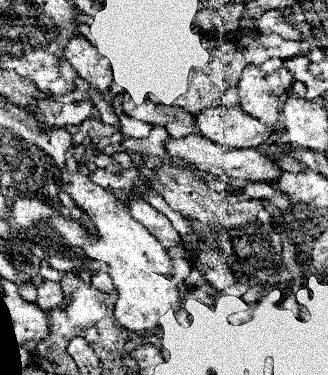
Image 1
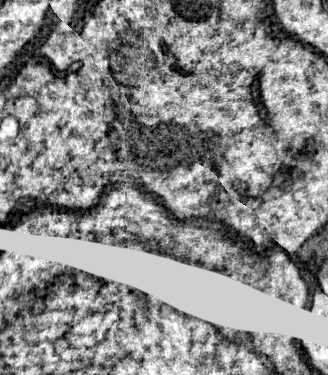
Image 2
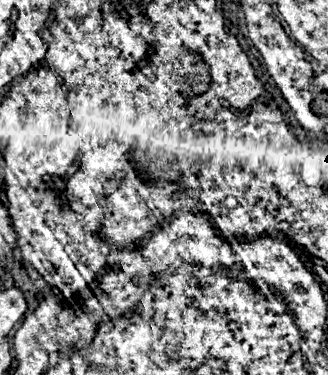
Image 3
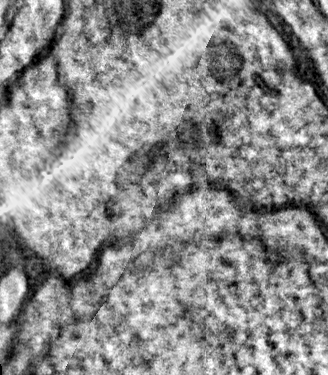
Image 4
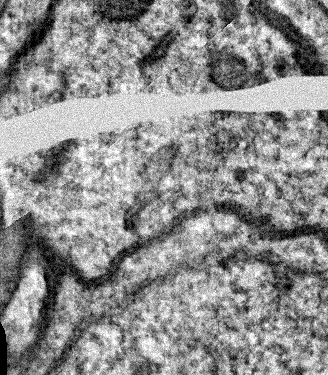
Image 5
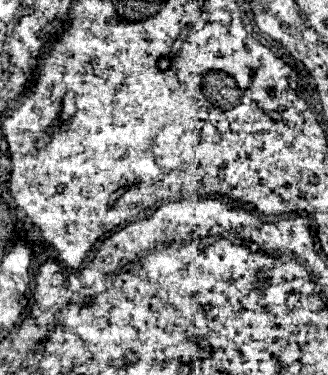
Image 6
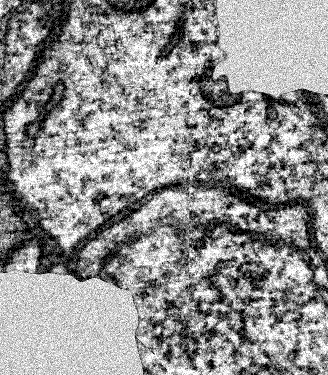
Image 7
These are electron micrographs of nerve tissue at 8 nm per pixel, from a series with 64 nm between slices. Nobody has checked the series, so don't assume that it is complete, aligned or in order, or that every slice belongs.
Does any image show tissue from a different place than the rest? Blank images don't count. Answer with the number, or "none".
1

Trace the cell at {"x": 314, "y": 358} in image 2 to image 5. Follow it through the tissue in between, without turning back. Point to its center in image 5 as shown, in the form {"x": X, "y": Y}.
{"x": 20, "y": 326}

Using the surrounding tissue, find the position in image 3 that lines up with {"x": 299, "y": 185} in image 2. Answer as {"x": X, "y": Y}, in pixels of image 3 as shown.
{"x": 50, "y": 223}

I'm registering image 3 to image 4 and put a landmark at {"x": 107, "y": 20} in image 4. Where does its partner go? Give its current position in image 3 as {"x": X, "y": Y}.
{"x": 99, "y": 8}

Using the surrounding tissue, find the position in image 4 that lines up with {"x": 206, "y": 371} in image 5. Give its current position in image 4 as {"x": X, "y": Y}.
{"x": 193, "y": 341}

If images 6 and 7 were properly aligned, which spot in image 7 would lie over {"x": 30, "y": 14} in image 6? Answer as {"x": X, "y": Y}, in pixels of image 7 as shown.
{"x": 23, "y": 6}

